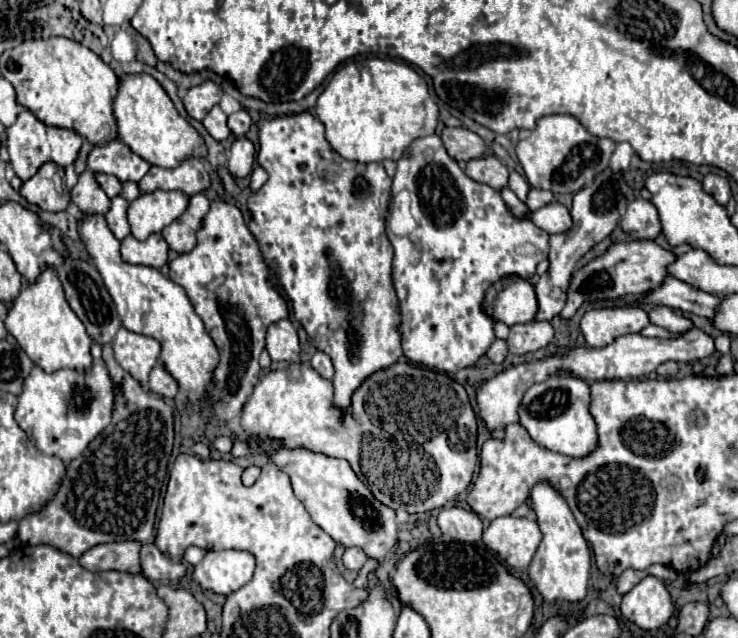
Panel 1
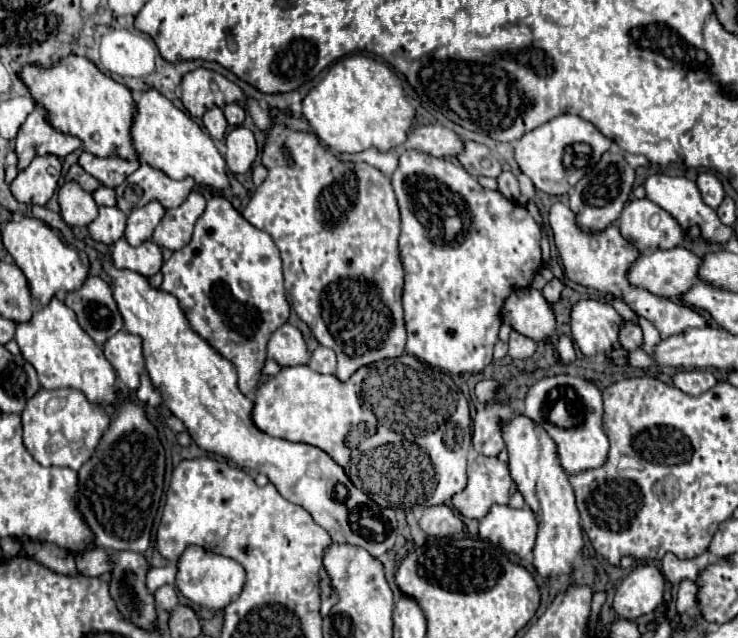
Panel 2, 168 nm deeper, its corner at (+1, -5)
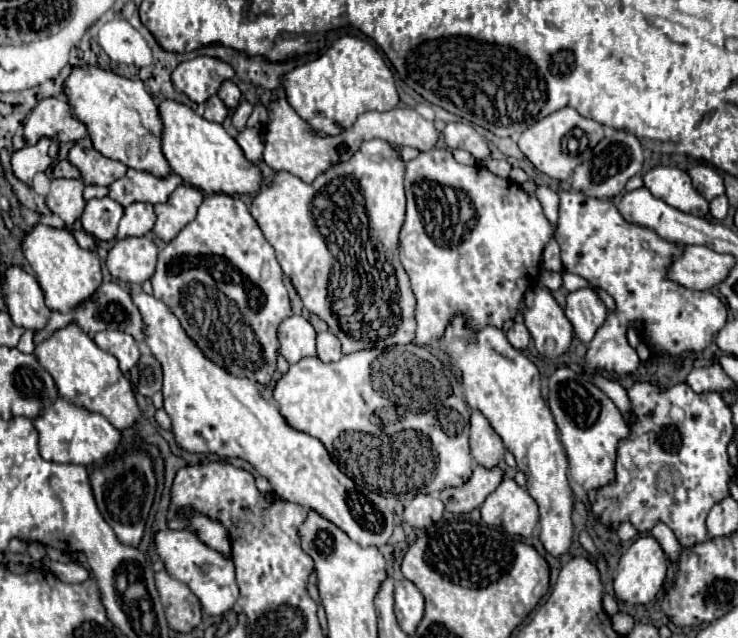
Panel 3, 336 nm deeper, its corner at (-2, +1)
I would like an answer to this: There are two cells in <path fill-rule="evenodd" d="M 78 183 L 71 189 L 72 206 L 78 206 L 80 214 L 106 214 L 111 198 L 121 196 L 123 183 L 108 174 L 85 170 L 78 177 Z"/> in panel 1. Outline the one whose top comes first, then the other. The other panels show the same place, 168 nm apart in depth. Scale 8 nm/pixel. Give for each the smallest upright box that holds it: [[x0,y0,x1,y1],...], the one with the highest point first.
[[71,170,111,214],[96,173,123,198]]

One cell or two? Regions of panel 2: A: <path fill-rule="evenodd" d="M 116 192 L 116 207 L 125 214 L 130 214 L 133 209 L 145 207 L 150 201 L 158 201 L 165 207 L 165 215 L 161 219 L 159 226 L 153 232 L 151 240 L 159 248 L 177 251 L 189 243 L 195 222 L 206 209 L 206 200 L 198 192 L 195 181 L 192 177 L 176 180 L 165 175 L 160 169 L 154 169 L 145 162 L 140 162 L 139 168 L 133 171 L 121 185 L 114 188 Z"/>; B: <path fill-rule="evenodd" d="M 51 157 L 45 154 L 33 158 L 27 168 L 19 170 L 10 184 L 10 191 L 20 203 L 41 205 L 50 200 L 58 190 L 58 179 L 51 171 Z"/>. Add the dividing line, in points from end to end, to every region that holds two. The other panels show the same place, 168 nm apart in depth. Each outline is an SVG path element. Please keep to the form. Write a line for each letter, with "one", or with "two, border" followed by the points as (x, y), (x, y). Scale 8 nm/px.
A: two, border (196, 189), (176, 207), (166, 210)
B: one

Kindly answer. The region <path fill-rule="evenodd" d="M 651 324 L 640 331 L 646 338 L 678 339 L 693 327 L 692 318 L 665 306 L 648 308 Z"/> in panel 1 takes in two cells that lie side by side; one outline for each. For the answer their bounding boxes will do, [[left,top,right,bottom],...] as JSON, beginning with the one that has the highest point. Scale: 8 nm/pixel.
[[648,306,693,333],[640,324,681,339]]

